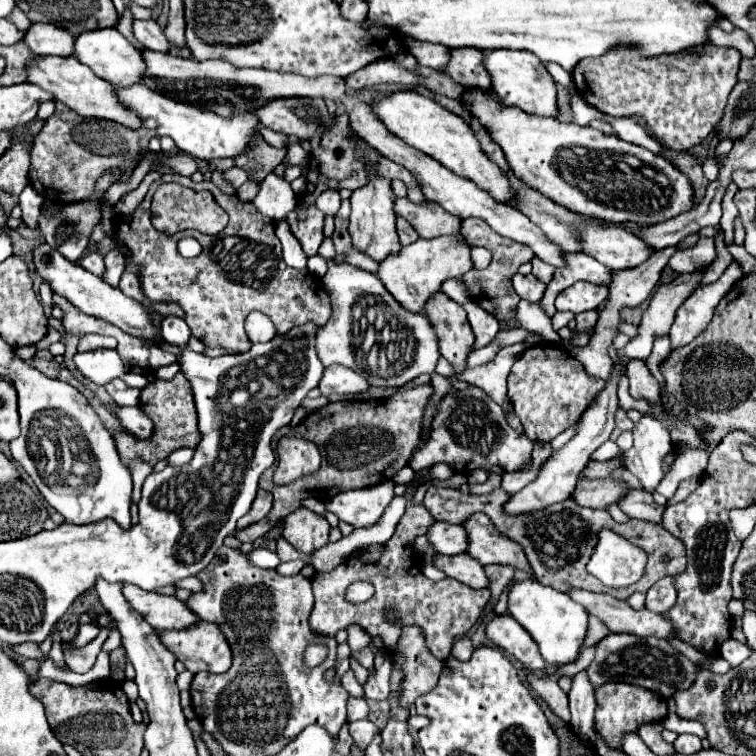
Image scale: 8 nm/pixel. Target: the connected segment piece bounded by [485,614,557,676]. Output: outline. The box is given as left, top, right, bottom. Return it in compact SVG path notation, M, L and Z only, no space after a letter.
M501 614L501 616L493 616L485 628L487 638L499 646L501 650L505 650L507 654L515 656L515 660L527 664L531 670L539 670L545 672L547 676L555 676L557 674L557 666L547 664L539 652L539 646L535 644L535 640L529 636L527 630L523 630L519 626L519 622L515 618L511 618L509 614Z

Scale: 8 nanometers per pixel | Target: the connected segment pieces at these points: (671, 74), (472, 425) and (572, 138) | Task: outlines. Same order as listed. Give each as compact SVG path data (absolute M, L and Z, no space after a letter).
M713 44L653 58L645 58L637 48L617 46L603 56L583 58L573 68L573 82L585 102L597 110L609 116L641 114L661 144L689 150L717 128L731 86L737 82L739 62L739 50Z
M469 384L465 390L457 390L441 398L439 412L433 418L431 440L411 458L409 466L417 472L429 468L429 464L445 462L459 474L469 474L479 466L497 474L517 472L531 460L531 450L533 442L507 424L501 406L485 390Z
M467 88L461 96L463 108L477 118L499 144L517 178L553 202L607 222L639 222L653 226L665 222L693 206L693 188L667 158L605 136L591 126L565 124L555 118L527 114L517 106L505 106L491 90Z

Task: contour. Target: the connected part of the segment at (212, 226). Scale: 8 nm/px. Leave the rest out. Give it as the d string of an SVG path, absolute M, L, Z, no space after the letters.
M161 184L153 194L151 222L163 234L177 234L189 228L195 228L203 234L219 234L227 226L227 214L223 208L219 208L219 204L215 204L211 192L195 192L181 184Z

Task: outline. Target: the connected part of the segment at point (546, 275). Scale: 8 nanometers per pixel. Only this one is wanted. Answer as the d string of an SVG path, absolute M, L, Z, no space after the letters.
M533 256L531 264L533 264L533 276L537 276L539 280L543 280L543 282L547 284L547 280L551 280L551 272L553 272L555 268L553 268L551 264L547 264L547 262L539 260L537 256Z

